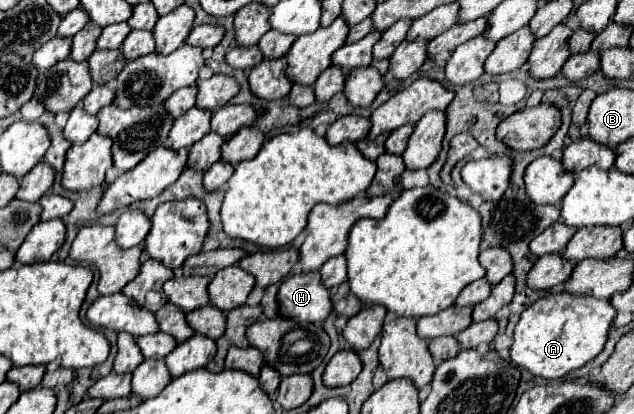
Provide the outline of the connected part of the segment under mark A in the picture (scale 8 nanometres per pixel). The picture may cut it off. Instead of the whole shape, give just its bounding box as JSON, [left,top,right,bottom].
[511,293,615,379]

